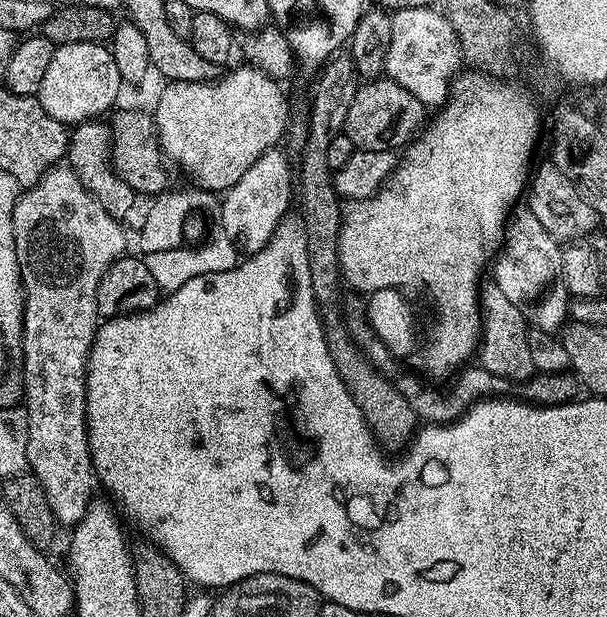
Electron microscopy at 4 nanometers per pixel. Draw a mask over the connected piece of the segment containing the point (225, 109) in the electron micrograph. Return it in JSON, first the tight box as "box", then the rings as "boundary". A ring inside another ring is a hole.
{"box":[153,66,289,194],"boundary":[[[242,66],[243,68],[235,68],[231,73],[224,75],[222,78],[212,81],[183,82],[173,81],[164,83],[161,87],[161,98],[153,109],[153,119],[155,121],[155,129],[159,135],[159,147],[163,150],[163,155],[172,165],[180,164],[189,175],[192,176],[194,183],[200,189],[206,189],[216,194],[226,193],[228,188],[232,188],[245,174],[245,170],[249,170],[249,166],[253,166],[253,162],[257,162],[257,158],[261,158],[261,154],[265,154],[270,148],[276,147],[280,143],[279,139],[284,139],[285,133],[289,128],[289,119],[287,120],[287,96],[282,92],[280,81],[274,80],[254,66]]]}

